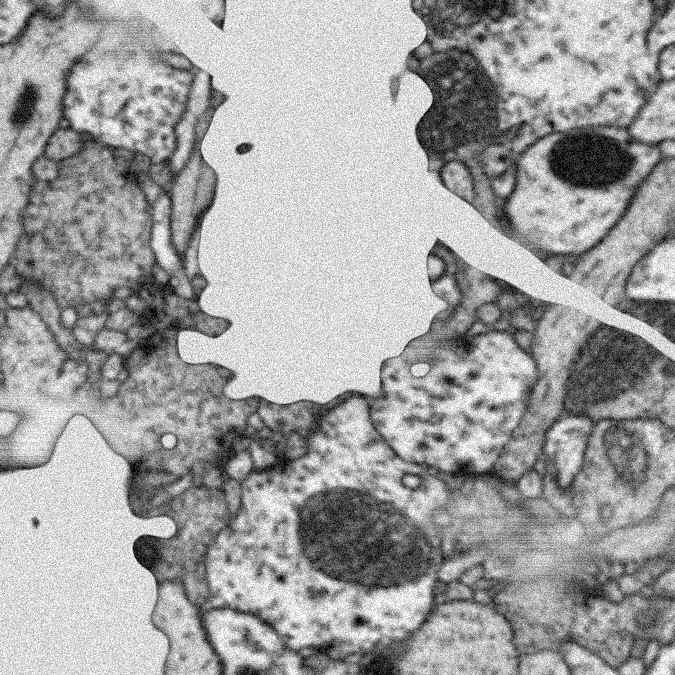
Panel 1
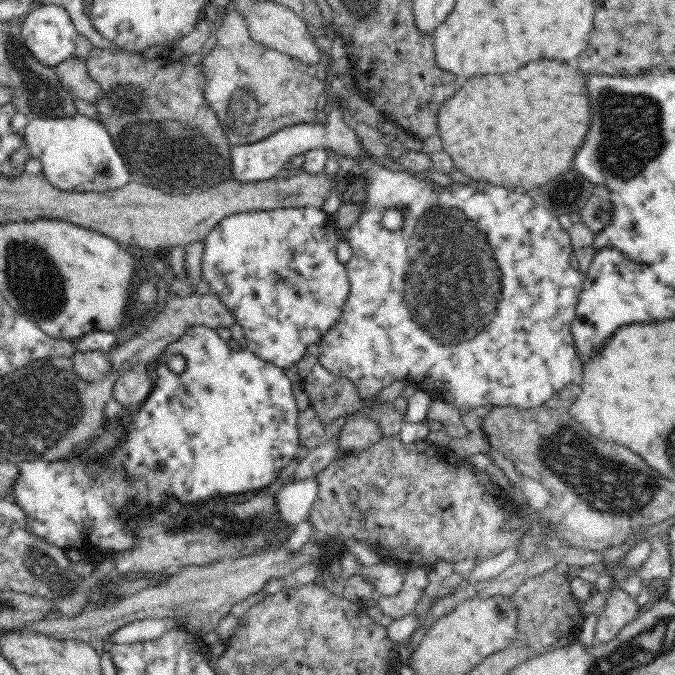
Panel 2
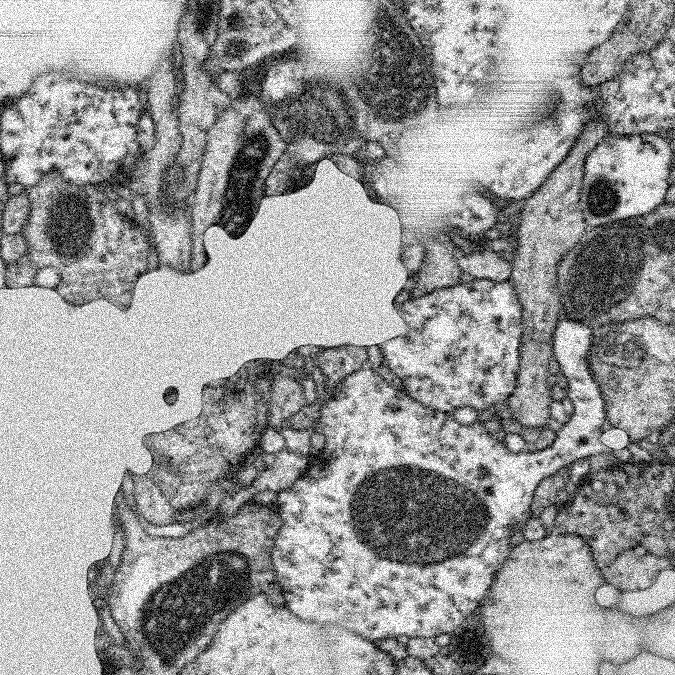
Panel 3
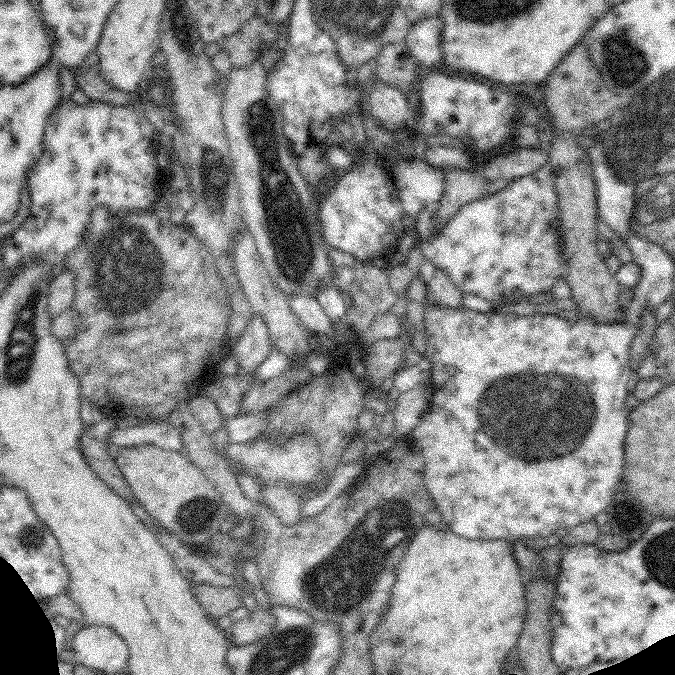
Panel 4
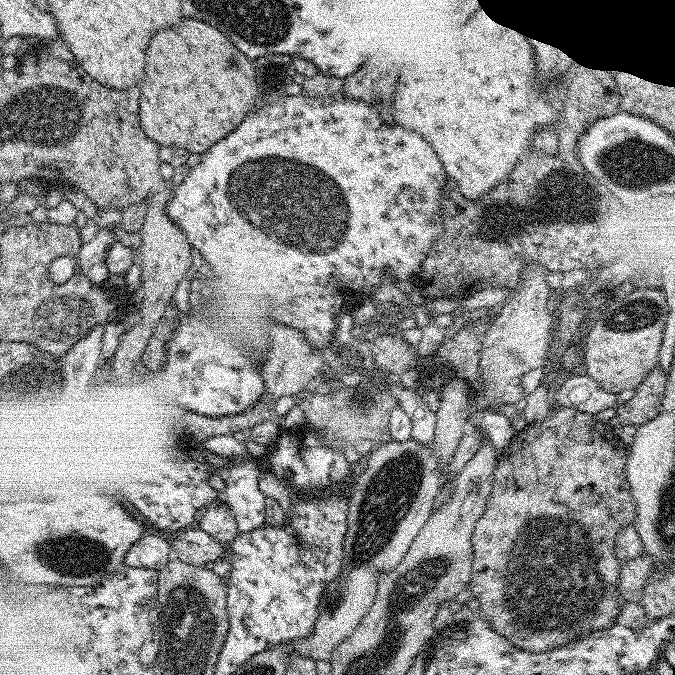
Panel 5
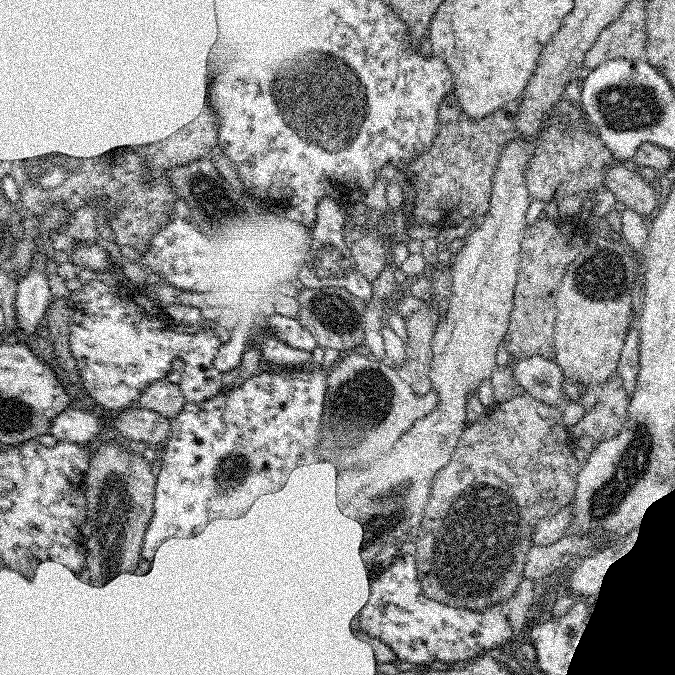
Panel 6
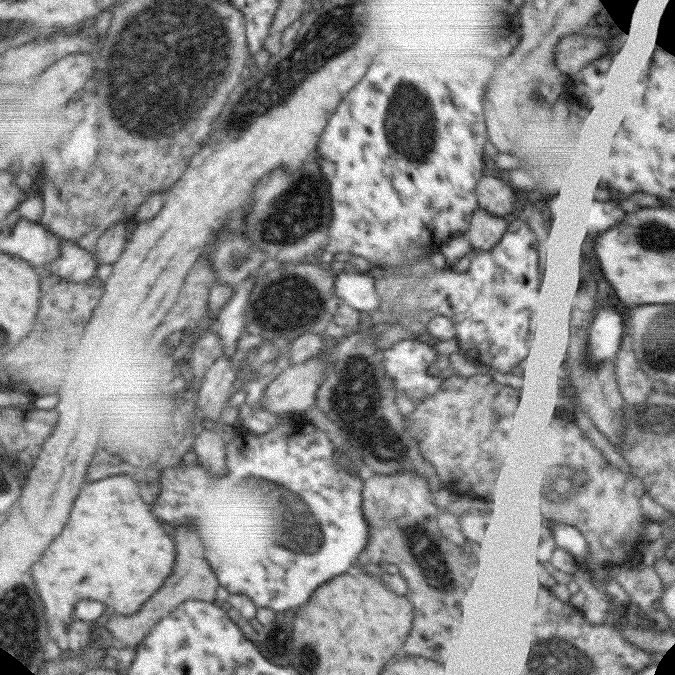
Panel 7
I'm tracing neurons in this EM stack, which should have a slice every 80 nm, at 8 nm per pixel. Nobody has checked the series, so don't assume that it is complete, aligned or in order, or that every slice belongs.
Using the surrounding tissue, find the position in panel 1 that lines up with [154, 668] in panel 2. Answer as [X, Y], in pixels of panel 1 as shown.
[154, 98]

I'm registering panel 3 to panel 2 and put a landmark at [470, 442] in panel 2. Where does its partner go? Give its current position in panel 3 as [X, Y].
[251, 495]

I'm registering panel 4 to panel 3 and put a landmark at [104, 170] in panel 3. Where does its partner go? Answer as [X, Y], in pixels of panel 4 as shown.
[148, 195]

